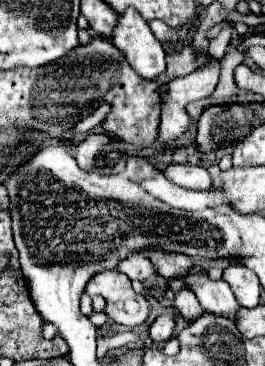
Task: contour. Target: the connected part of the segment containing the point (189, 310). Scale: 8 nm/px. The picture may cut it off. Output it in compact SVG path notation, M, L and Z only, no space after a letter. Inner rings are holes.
M182 288L182 290L175 294L174 305L176 310L178 310L186 320L190 320L190 322L196 320L196 318L200 318L200 316L204 314L204 310L200 308L196 296L194 296L190 290L186 290L186 288Z

